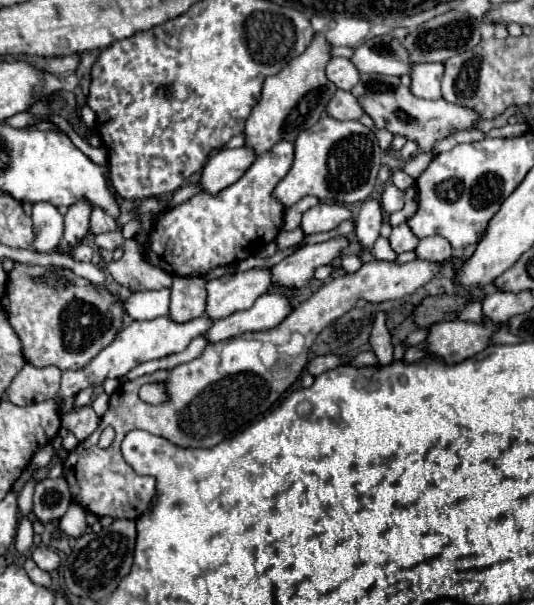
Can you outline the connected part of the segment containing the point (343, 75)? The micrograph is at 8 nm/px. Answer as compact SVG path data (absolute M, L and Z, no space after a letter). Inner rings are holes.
M334 57L334 59L328 61L326 77L338 89L344 89L344 91L350 91L358 83L358 79L360 79L356 67L350 63L350 59L344 59L344 57Z

